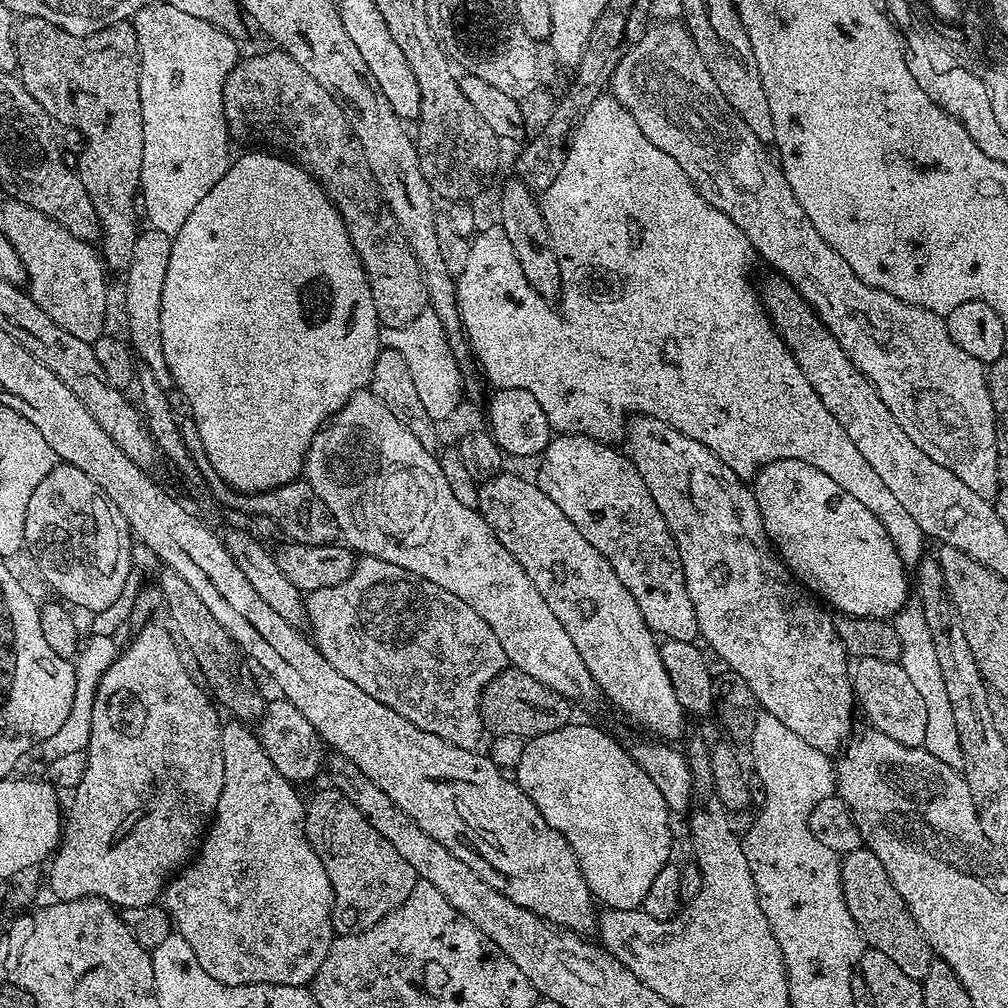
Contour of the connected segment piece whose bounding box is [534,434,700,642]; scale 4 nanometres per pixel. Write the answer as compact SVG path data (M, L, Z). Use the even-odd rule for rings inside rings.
M553 435L539 457L540 469L534 475L534 483L540 487L542 494L546 494L546 498L556 503L566 518L570 518L574 526L578 526L582 538L586 538L586 542L590 542L590 546L594 546L594 550L598 550L598 554L602 554L606 562L614 566L614 574L618 574L618 578L622 578L622 586L634 594L634 602L638 602L638 610L642 610L642 618L646 618L653 633L664 640L693 642L699 637L700 631L690 594L686 590L682 558L666 526L666 518L662 518L662 510L658 510L650 490L646 490L646 482L642 482L642 474L638 474L632 461L618 449L589 436Z

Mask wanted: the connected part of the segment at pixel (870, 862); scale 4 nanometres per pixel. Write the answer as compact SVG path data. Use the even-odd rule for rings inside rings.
M862 846L858 850L843 853L840 861L840 881L846 910L850 910L850 918L854 918L865 945L886 954L886 958L890 958L890 962L894 962L898 970L903 970L910 974L910 978L923 982L926 974L930 974L934 953L918 922L914 922L907 902L902 898L902 894L898 894L894 882L890 882L886 866L878 862L878 858L867 846Z

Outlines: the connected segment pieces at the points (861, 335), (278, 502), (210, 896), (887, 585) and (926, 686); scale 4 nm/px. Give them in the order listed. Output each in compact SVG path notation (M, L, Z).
M656 22L644 33L643 38L618 62L612 75L610 85L611 95L638 122L642 134L658 146L658 150L666 150L678 166L690 178L692 185L746 238L752 243L752 251L761 256L772 268L777 268L779 275L788 280L802 294L802 298L816 311L822 323L838 338L842 350L870 378L870 382L878 390L882 402L898 418L898 426L910 434L914 446L918 450L926 450L934 462L946 466L946 470L954 470L974 494L982 494L982 498L992 500L1000 488L998 486L998 446L996 445L996 411L992 405L988 389L988 373L986 366L978 362L978 358L970 358L962 346L950 338L945 317L919 308L913 304L894 298L894 294L886 294L886 290L878 290L874 286L866 286L854 270L850 270L846 258L838 254L814 230L810 218L802 210L802 202L794 198L794 190L790 190L790 182L786 182L784 169L779 163L768 157L769 149L756 137L754 130L738 118L738 110L722 98L722 90L718 90L710 70L706 70L706 62L702 62L702 54L698 54L698 46L694 46L694 38L680 22Z
M191 418L185 419L180 425L180 433L186 442L186 450L190 450L190 458L194 458L198 470L202 470L205 484L210 486L211 499L216 499L222 507L229 508L232 512L249 512L252 516L261 516L262 519L269 520L270 523L276 524L277 530L284 535L285 541L294 544L326 546L337 543L340 536L338 522L334 522L334 514L330 514L330 510L326 510L326 502L322 502L322 498L318 498L318 494L314 494L314 490L307 480L303 478L291 480L288 484L265 492L251 494L238 492L230 485L225 484L214 470L214 466L210 466L210 458L206 458L202 438L198 438L196 421Z
M235 718L229 719L220 729L220 741L222 742L222 766L224 767L224 781L222 782L222 794L218 798L216 814L210 821L210 827L199 845L194 859L179 874L168 881L162 893L162 907L168 913L175 935L186 938L190 942L190 950L194 950L194 958L198 958L198 966L214 978L214 982L222 982L226 986L246 986L247 984L281 984L282 986L308 986L316 976L318 966L326 958L334 939L332 930L332 887L330 878L310 842L306 838L304 829L305 801L300 801L296 793L297 785L291 780L282 778L278 770L274 770L274 762L266 754L261 746L260 739L255 731L247 723Z
M775 460L757 472L754 491L768 539L780 559L809 593L819 597L825 605L833 604L837 608L835 611L845 616L882 620L892 618L907 602L908 596L910 600L910 576L904 573L906 565L888 536L886 526L882 526L882 522L878 522L878 518L870 514L870 510L866 510L864 503L854 498L854 494L846 494L834 478L826 478L822 470L801 460Z
M924 634L920 636L920 638L901 637L901 655L898 662L909 675L910 682L913 683L917 693L921 695L922 702L925 703L926 742L924 748L928 753L933 754L938 761L945 763L946 766L962 770L964 759L955 725L954 710L951 709L950 698L947 697L946 682L942 679L942 668L938 665L938 654L934 650L934 640Z

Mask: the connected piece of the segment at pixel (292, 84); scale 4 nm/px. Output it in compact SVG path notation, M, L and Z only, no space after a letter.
M283 50L271 51L248 56L245 60L243 57L228 75L224 87L224 116L228 119L228 135L233 141L241 140L248 144L244 146L263 146L287 154L324 187L324 192L332 199L332 205L338 214L342 214L352 245L366 270L381 325L406 327L429 307L426 282L420 273L418 258L414 250L410 250L406 234L402 234L402 226L398 226L394 214L390 214L384 204L384 196L370 170L370 162L366 162L362 142L358 142L352 123L348 121L347 111L335 95L326 90L318 78L313 78L307 70L302 70L294 58L287 56Z

